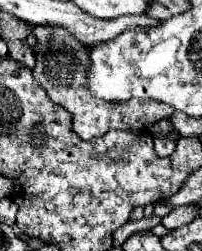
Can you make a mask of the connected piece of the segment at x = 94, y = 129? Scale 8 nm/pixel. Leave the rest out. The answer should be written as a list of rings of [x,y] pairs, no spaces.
[[[37,25],[33,35],[37,41],[37,45],[33,47],[35,61],[37,61],[33,69],[33,77],[45,87],[45,91],[55,103],[65,107],[73,115],[73,131],[81,139],[103,137],[109,129],[149,129],[159,119],[173,115],[175,109],[159,101],[129,99],[123,103],[111,103],[111,101],[103,101],[91,95],[91,91],[87,89],[87,81],[85,81],[91,47],[85,43],[79,43],[73,35],[67,35],[63,27],[39,27]]]

